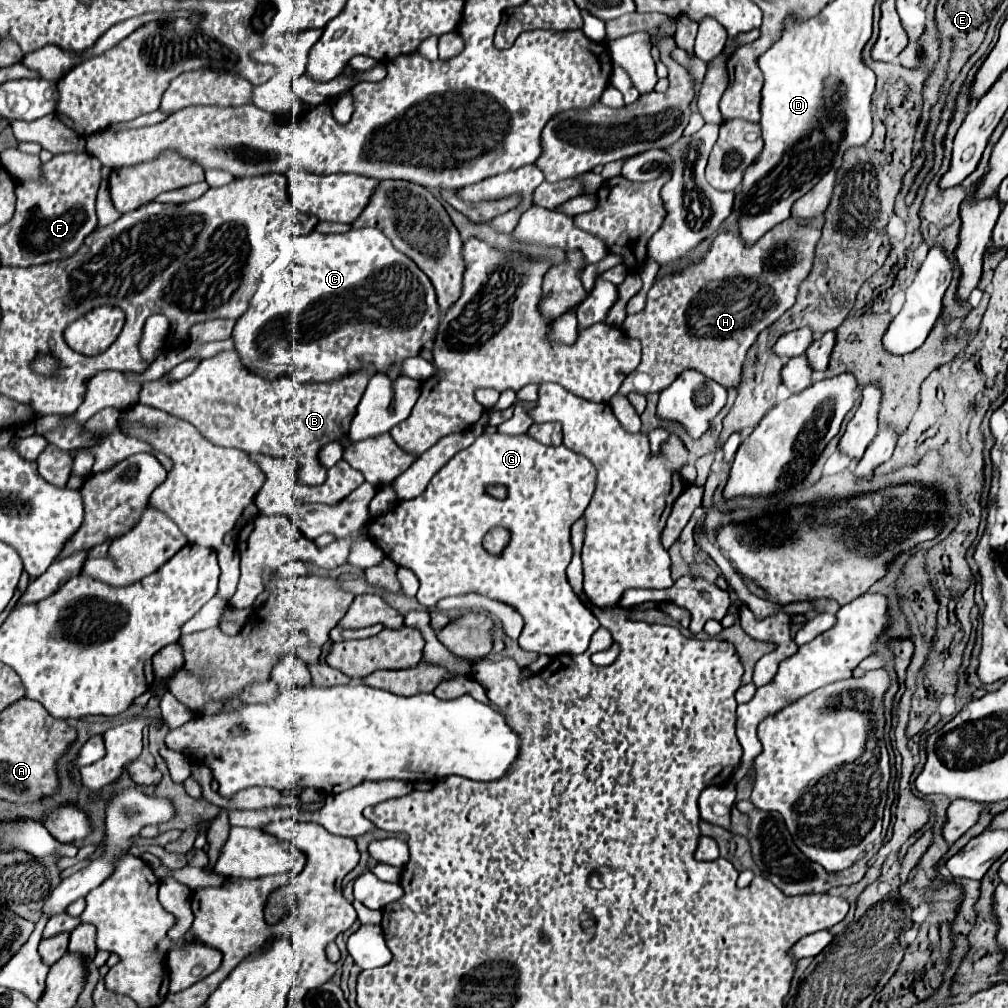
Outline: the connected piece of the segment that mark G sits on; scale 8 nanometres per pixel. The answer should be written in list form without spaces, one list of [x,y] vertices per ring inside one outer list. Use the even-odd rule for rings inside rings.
[[[493,433],[493,435],[479,435],[475,439],[473,445],[469,445],[467,449],[459,451],[429,483],[429,487],[415,499],[409,499],[409,501],[397,501],[395,507],[385,513],[385,515],[379,515],[375,519],[371,519],[369,523],[369,539],[381,547],[381,551],[395,563],[395,565],[401,565],[401,567],[407,567],[411,569],[417,579],[421,581],[421,587],[419,587],[419,593],[417,593],[417,599],[421,605],[425,607],[435,607],[435,603],[443,597],[451,597],[451,595],[467,595],[467,593],[479,593],[479,595],[485,595],[489,599],[495,599],[495,601],[501,601],[501,603],[507,603],[511,605],[515,611],[521,613],[523,621],[525,621],[525,627],[523,627],[523,645],[521,649],[525,651],[535,651],[535,653],[543,653],[543,655],[557,655],[557,653],[571,653],[571,655],[577,655],[577,653],[585,653],[587,647],[589,647],[589,641],[591,641],[591,635],[601,627],[597,617],[579,601],[579,597],[573,593],[567,577],[565,577],[565,569],[571,561],[571,541],[569,541],[569,529],[571,525],[583,515],[585,507],[589,505],[591,501],[591,495],[595,491],[595,467],[591,465],[591,461],[587,461],[583,455],[567,449],[565,445],[559,445],[559,447],[545,447],[537,441],[533,441],[531,437],[527,435],[515,435],[515,437],[507,437],[507,435],[499,435],[499,433]],[[495,485],[503,485],[507,489],[507,497],[505,499],[497,499],[493,495],[489,495],[489,487],[495,487]],[[497,527],[503,527],[509,531],[509,543],[505,545],[505,551],[501,551],[499,555],[493,555],[489,551],[483,549],[483,539],[485,535],[491,531],[491,529],[497,529]]]

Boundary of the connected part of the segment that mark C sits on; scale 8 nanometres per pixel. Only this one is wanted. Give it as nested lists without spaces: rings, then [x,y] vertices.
[[[365,227],[365,229],[351,229],[347,233],[329,233],[329,235],[319,233],[319,231],[311,231],[309,235],[297,237],[297,257],[295,257],[295,261],[283,271],[283,279],[275,281],[271,293],[263,301],[259,301],[257,305],[251,303],[247,313],[239,317],[239,321],[237,321],[235,329],[233,329],[233,337],[235,337],[235,349],[239,351],[243,363],[249,369],[253,369],[255,373],[265,375],[269,379],[289,375],[299,383],[309,383],[309,381],[321,383],[321,381],[333,381],[333,379],[337,379],[341,375],[353,373],[363,363],[373,363],[377,373],[385,373],[389,365],[397,365],[405,357],[417,355],[423,347],[431,349],[439,319],[441,319],[441,311],[439,311],[439,305],[437,305],[437,295],[435,295],[433,285],[431,285],[431,279],[407,255],[397,251],[379,229]]]

